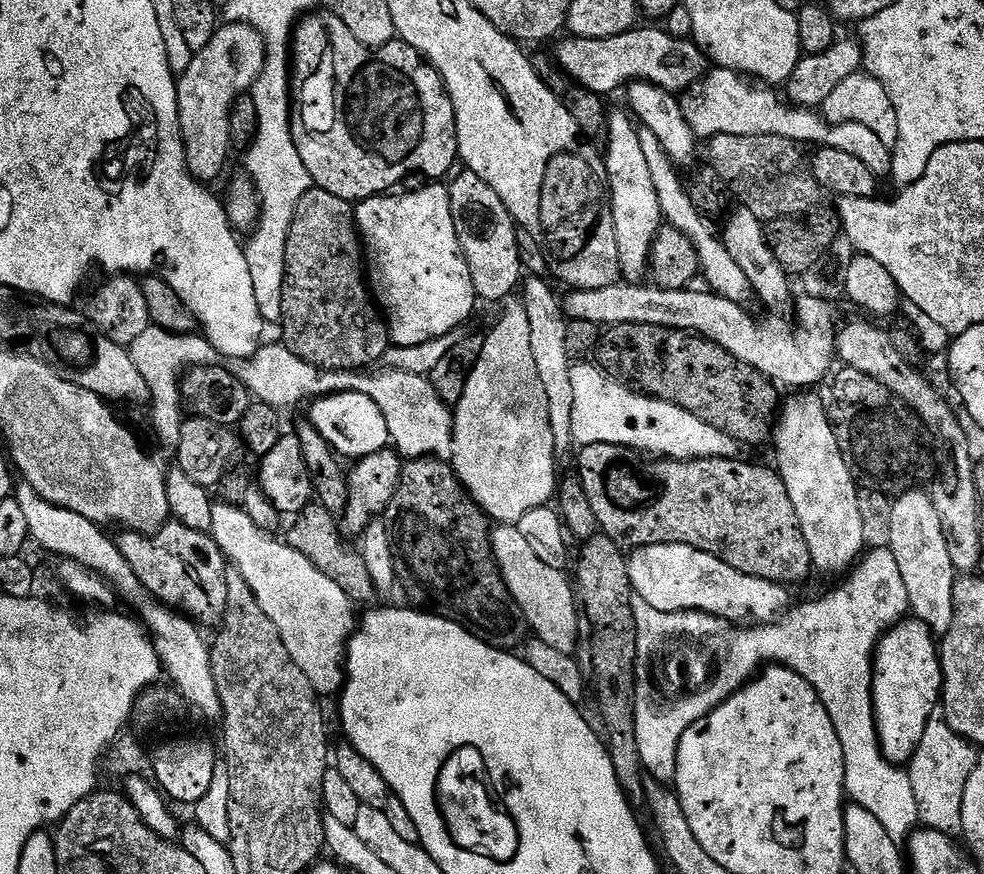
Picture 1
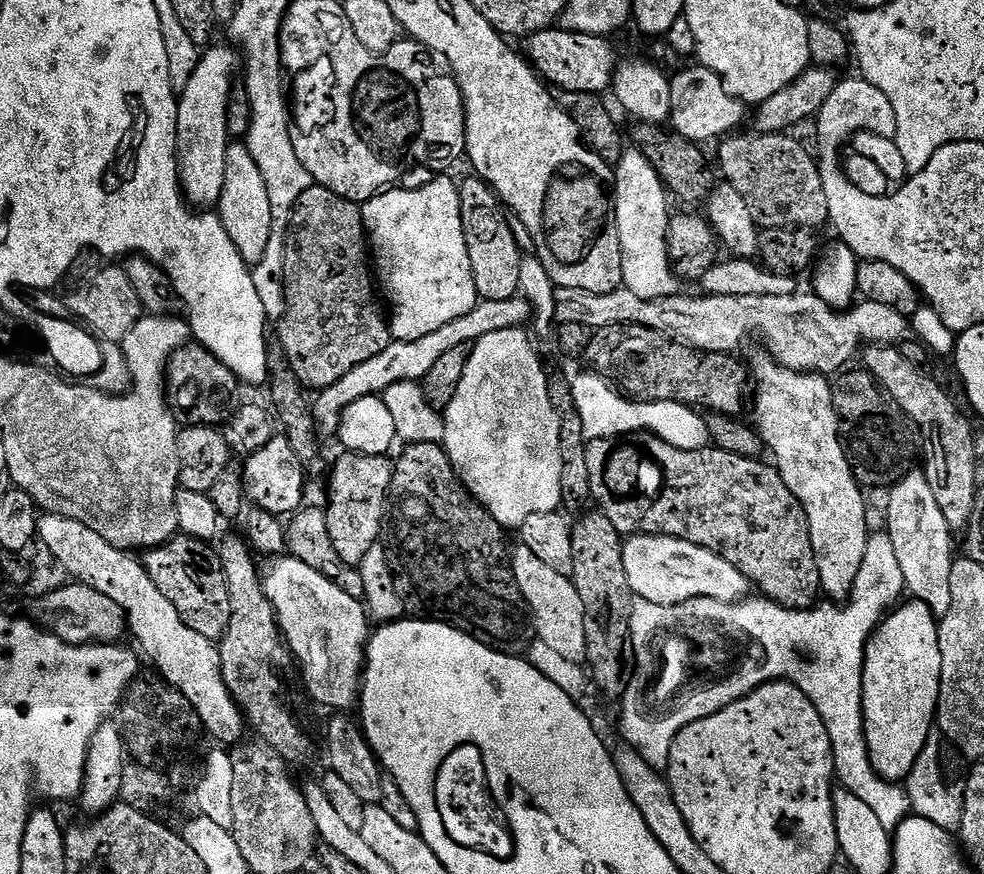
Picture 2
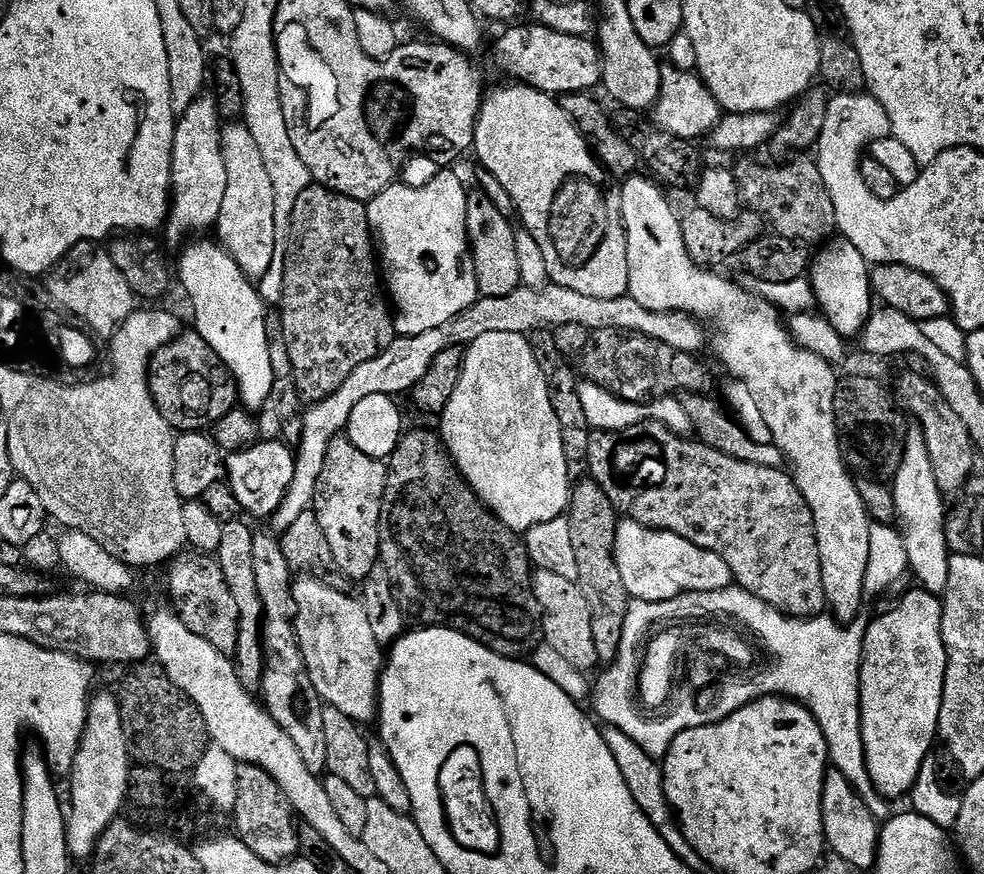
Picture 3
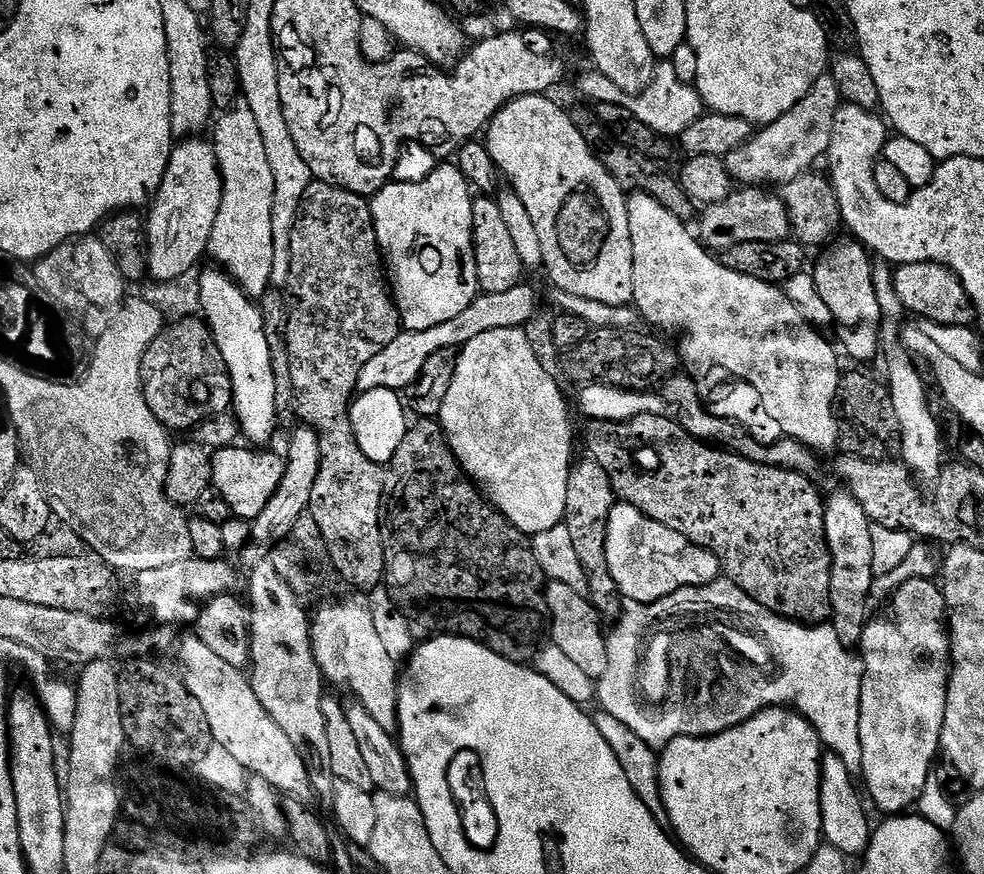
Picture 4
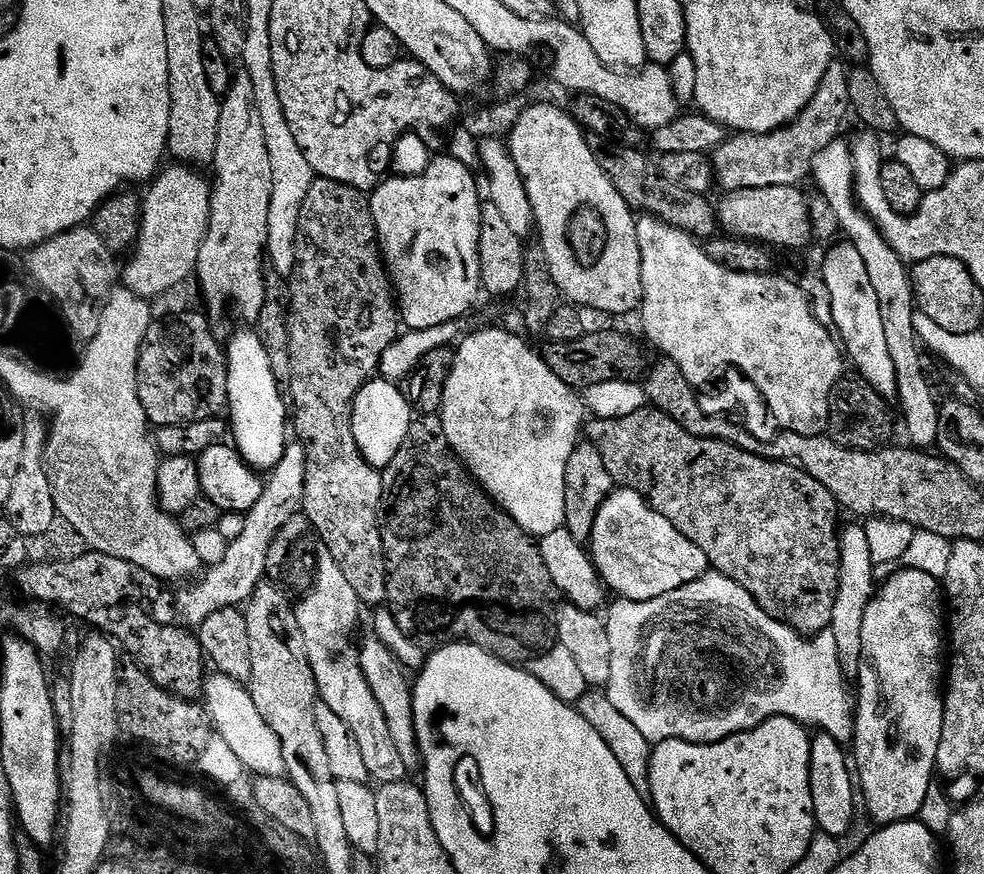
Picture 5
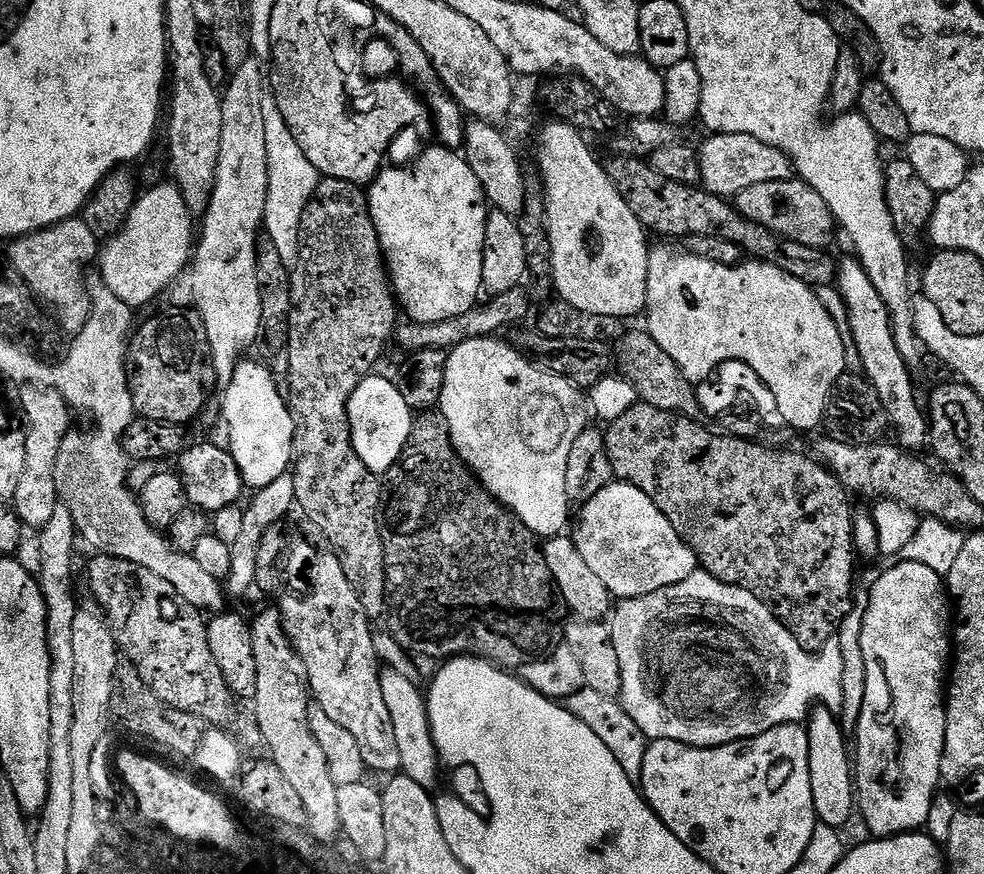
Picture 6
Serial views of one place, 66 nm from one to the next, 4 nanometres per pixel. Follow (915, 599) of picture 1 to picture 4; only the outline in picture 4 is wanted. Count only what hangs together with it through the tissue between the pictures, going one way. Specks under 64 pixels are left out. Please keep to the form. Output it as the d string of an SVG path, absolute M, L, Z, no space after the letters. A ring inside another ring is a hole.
M880 262L873 267L874 294L878 294L878 310L880 311L880 352L884 356L884 368L888 371L886 387L890 394L890 402L894 402L894 414L900 426L900 450L902 463L908 467L917 481L925 480L928 486L935 485L940 479L942 463L940 451L944 444L940 441L940 424L928 405L929 385L924 383L914 370L912 353L904 345L902 329L905 327L906 313L902 306L902 298L898 298L898 290L894 290L894 272L887 263Z

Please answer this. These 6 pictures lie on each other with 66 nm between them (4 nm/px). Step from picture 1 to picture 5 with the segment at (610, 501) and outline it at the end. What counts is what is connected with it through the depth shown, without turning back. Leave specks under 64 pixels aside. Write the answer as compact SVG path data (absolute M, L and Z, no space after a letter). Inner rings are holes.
M651 406L642 410L634 410L634 414L626 414L626 418L589 419L586 424L586 440L587 443L595 446L598 454L602 454L602 462L606 465L613 485L634 490L643 500L647 500L654 511L662 514L662 518L666 518L666 522L670 522L670 526L674 526L683 536L690 538L690 542L694 542L694 546L698 546L698 550L702 550L702 554L706 554L709 565L715 571L738 582L738 586L742 586L742 590L749 592L758 602L758 606L762 606L762 610L766 610L766 614L770 614L770 618L782 622L787 628L794 629L805 638L811 638L820 632L827 632L831 629L832 611L838 594L838 574L840 573L840 533L842 531L840 515L842 515L842 509L836 503L834 494L830 494L830 490L826 490L826 486L822 486L822 482L818 482L818 478L810 478L810 474L806 474L798 464L774 462L750 454L738 446L727 444L721 440L698 438L686 431L674 418L670 418L664 412L659 412L658 409Z

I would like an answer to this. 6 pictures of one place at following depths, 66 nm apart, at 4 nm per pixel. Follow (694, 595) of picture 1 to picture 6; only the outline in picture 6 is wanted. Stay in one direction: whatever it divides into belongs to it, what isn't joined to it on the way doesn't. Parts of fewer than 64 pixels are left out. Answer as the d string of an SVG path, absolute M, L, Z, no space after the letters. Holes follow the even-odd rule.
M613 482L608 484L594 498L583 501L580 521L576 524L574 539L578 546L578 554L590 566L590 571L612 592L613 597L620 600L638 598L646 594L654 594L666 586L674 586L678 582L686 582L690 574L698 571L696 553L680 537L678 530L670 526L666 514L654 506L654 502L638 486Z

